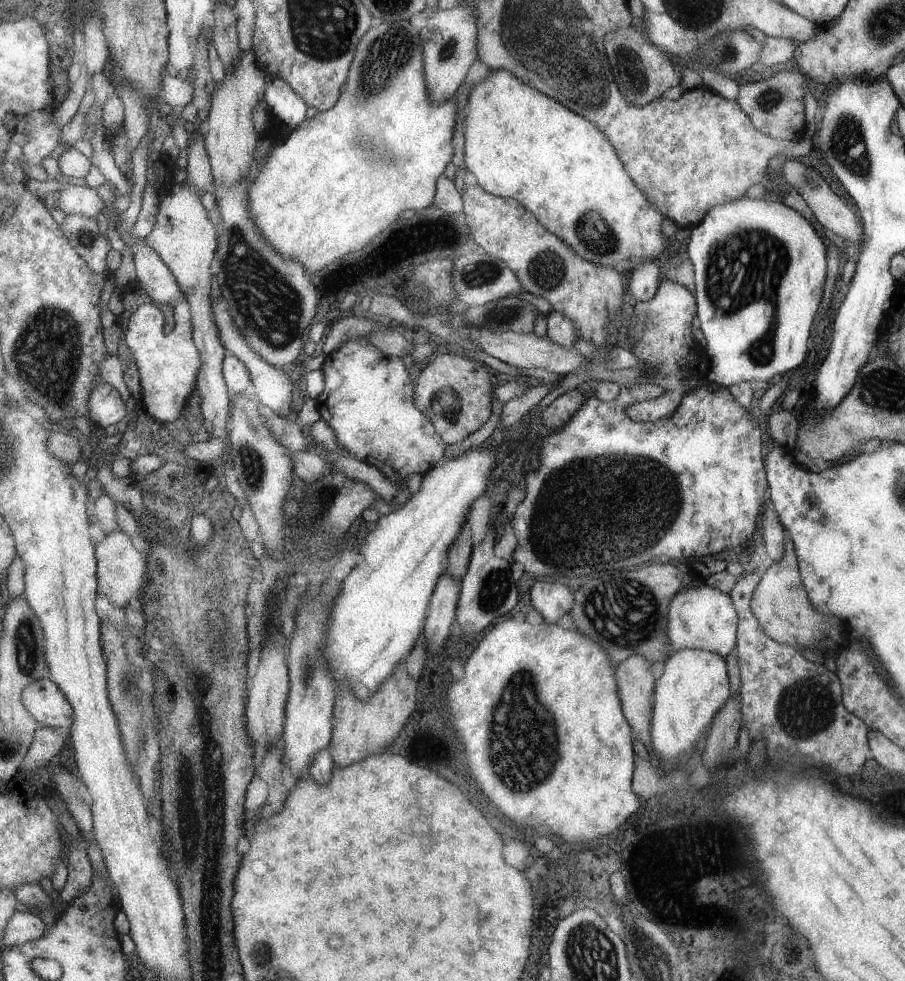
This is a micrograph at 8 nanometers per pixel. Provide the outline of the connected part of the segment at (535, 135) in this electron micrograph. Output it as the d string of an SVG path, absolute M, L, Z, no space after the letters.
M491 69L482 82L471 88L468 99L468 116L466 116L464 152L465 165L472 180L482 188L487 189L489 193L517 200L530 209L549 231L552 231L565 243L568 243L573 248L573 251L584 257L584 260L592 261L597 265L616 268L620 260L627 260L628 258L637 258L637 260L641 259L643 261L652 260L654 257L658 257L658 254L666 248L666 240L662 238L662 232L660 232L660 222L662 222L662 218L666 217L654 208L647 196L644 196L641 189L636 186L635 181L632 180L632 177L627 173L627 169L624 168L623 161L619 159L614 145L608 140L604 132L586 117L575 113L566 105L560 104L560 101L554 100L546 93L532 88L532 85L521 81L509 70Z

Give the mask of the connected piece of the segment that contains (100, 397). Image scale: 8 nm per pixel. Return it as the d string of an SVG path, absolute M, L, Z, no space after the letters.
M100 381L98 388L91 396L91 414L92 422L106 428L120 422L128 417L132 407L129 401L124 400L122 392L110 383Z

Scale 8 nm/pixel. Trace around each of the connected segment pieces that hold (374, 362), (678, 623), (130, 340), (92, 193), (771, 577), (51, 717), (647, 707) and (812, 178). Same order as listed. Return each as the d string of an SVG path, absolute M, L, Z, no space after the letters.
M366 336L349 338L340 347L325 357L322 364L324 373L324 388L318 398L315 398L320 418L327 421L335 432L338 442L350 452L350 457L356 456L399 484L400 492L388 505L405 503L410 496L410 490L404 481L410 474L426 474L444 457L446 442L436 432L429 417L416 406L414 384L410 382L410 374L402 362L402 358L385 355L373 346Z
M707 584L679 590L671 600L670 611L671 652L680 649L706 649L726 656L737 645L738 609L734 598Z
M142 302L129 324L126 341L135 354L141 378L141 406L149 414L151 421L172 423L181 415L186 401L197 394L201 360L192 340L192 323L177 322L169 334L164 334L164 313L152 304Z
M66 185L60 195L59 206L68 215L80 213L93 219L102 219L102 212L107 208L100 189Z
M788 534L784 537L784 546L783 560L770 565L752 595L751 607L756 620L762 625L764 632L780 644L792 645L800 652L803 648L813 648L821 653L826 650L828 654L838 654L838 640L846 640L848 630L840 618L821 613L814 607L799 571L795 542Z
M52 678L40 679L24 691L24 702L42 726L72 729L75 710L65 690Z
M629 656L628 660L620 661L615 670L623 715L627 717L636 738L644 740L645 744L649 744L651 740L655 693L651 666L652 662L642 656Z
M788 158L784 163L781 174L806 201L822 228L831 230L834 234L838 234L846 240L861 242L858 243L860 245L863 244L863 224L861 220L858 220L854 210L849 208L828 186L828 184L832 184L832 180L828 180L828 176L824 176L824 172L820 172L820 168L813 168L812 164L808 164L808 160Z

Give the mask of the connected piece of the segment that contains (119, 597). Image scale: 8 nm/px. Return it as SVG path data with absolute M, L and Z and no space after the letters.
M124 531L110 533L109 535L106 534L104 540L98 543L97 552L97 557L99 558L99 592L108 596L121 609L126 608L130 603L138 604L138 597L143 594L143 589L147 586L147 576L152 576L152 574L148 574L146 570L146 558L144 558L145 554L136 550L134 540L128 534L124 533Z

